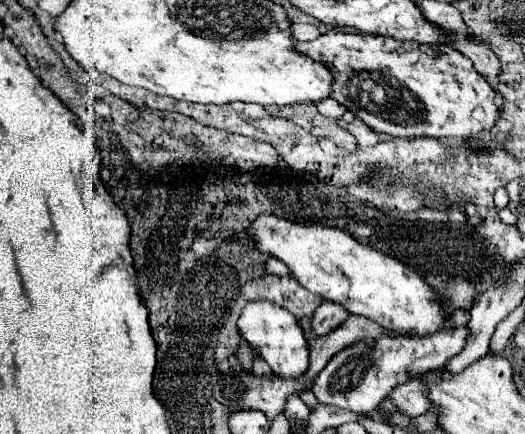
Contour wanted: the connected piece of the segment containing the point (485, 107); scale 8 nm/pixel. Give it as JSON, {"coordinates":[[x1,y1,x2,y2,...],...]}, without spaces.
{"coordinates":[[329,31,313,41,297,43,295,51,327,65,335,79,331,87,331,97,337,103,345,105,357,119,361,119,377,133,407,139,435,137,471,141,477,133,489,131,497,123,499,107,495,105,495,89,475,71,467,57,459,55,459,51,451,49,449,45,421,45,411,41,397,41,391,37]]}

